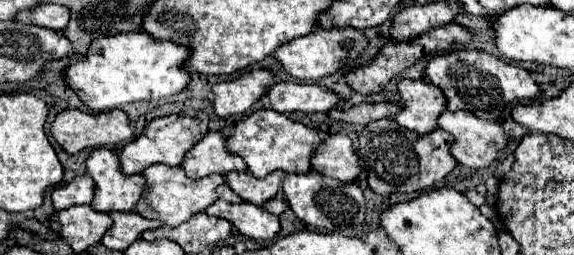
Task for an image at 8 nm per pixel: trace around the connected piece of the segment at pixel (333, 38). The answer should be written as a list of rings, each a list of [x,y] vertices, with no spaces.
[[[314,27],[308,35],[298,37],[294,41],[284,43],[274,51],[274,59],[280,61],[284,71],[288,71],[292,77],[302,79],[302,81],[320,81],[322,77],[334,73],[340,69],[342,61],[358,59],[360,53],[366,49],[368,39],[364,37],[362,31],[354,31],[352,27],[346,29],[330,29],[322,31],[320,27]]]

